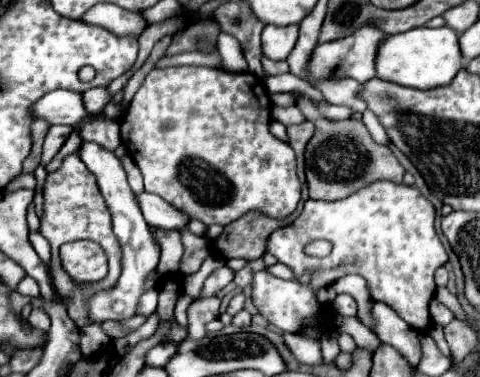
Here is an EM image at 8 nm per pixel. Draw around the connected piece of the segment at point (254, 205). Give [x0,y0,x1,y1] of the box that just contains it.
[121,66,301,226]

